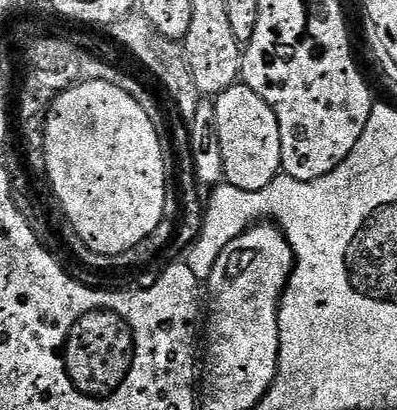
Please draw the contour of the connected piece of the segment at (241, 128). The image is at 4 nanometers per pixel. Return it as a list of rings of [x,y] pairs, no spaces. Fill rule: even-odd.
[[[242,83],[218,94],[214,103],[226,184],[241,187],[241,191],[250,193],[269,187],[269,183],[280,176],[283,167],[281,127],[277,127],[277,115],[273,115],[273,107],[269,107],[269,103],[265,103],[257,91]]]

